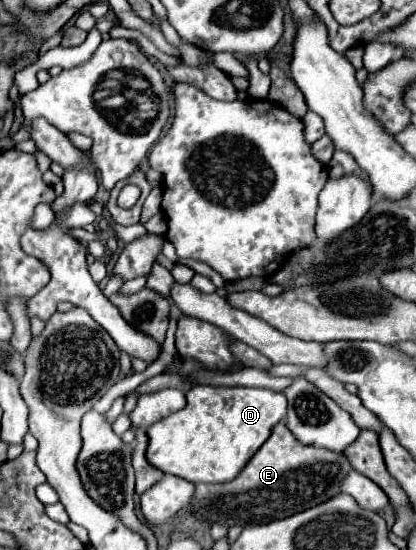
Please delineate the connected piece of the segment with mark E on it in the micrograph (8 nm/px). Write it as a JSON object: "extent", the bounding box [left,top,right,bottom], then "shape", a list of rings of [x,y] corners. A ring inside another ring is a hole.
{"extent":[190,422,352,528],"shape":[[[280,422],[274,426],[272,436],[266,440],[266,446],[262,446],[262,450],[254,454],[242,474],[238,474],[238,478],[224,484],[196,484],[196,492],[190,502],[190,514],[196,520],[220,524],[226,528],[254,526],[278,518],[288,518],[290,514],[308,510],[338,494],[342,478],[350,470],[352,466],[348,464],[344,454],[304,446],[294,438],[286,424]]]}

